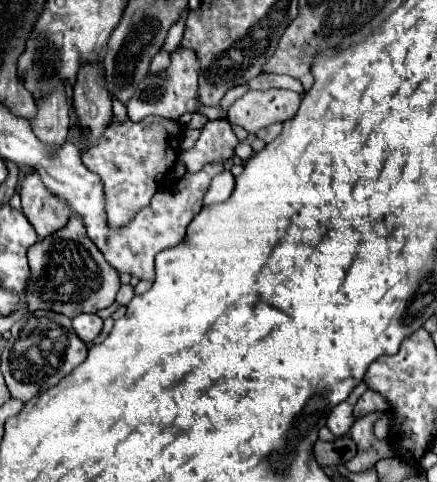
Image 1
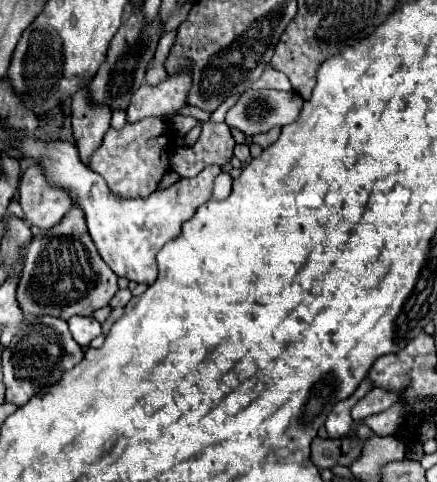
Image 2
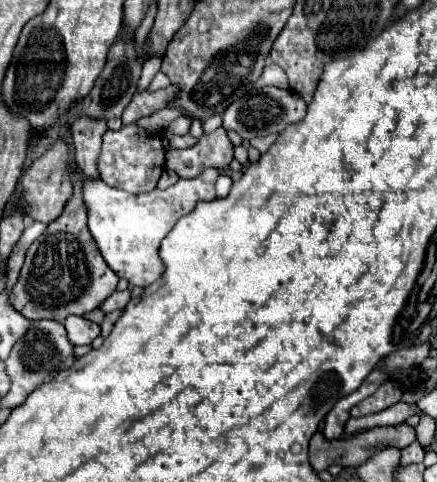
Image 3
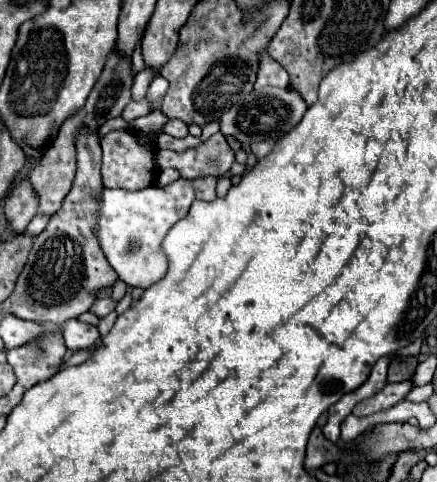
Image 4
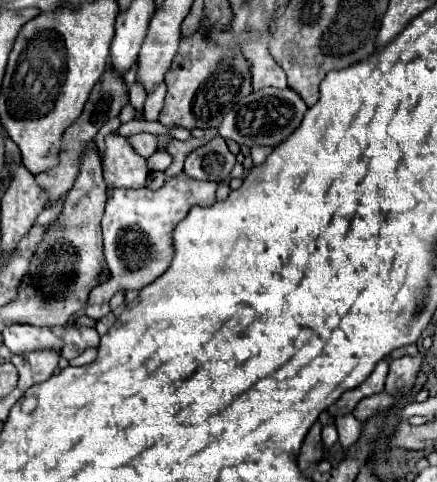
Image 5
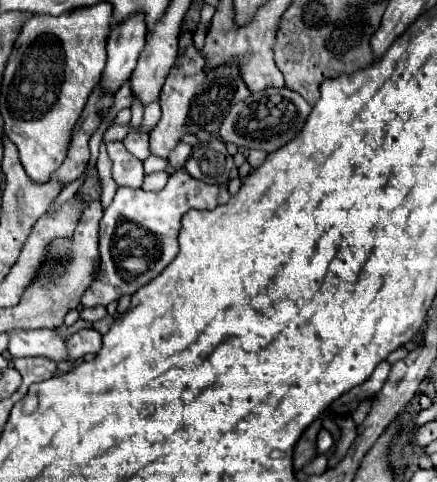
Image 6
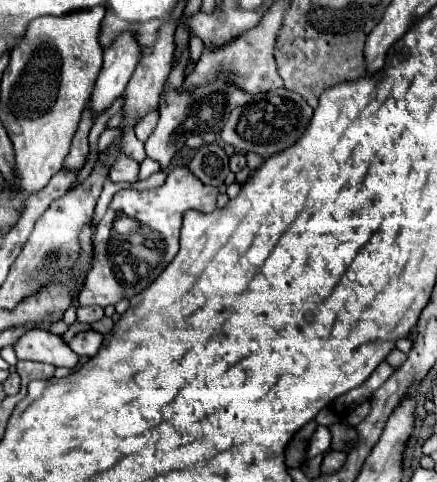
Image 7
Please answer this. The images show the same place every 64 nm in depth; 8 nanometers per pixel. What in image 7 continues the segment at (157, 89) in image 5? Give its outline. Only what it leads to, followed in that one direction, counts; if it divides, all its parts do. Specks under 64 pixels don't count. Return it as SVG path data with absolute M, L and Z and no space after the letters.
M150 110L150 112L136 124L136 136L138 136L140 140L146 140L146 138L152 134L152 130L156 128L158 118L160 118L158 110Z

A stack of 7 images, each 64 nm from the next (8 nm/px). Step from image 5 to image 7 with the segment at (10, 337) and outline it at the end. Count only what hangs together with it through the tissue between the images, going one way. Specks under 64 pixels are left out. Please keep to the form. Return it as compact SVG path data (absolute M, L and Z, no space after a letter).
M40 328L22 334L20 340L14 344L14 352L20 360L38 360L66 368L74 368L78 364L76 354L68 348L62 336Z

